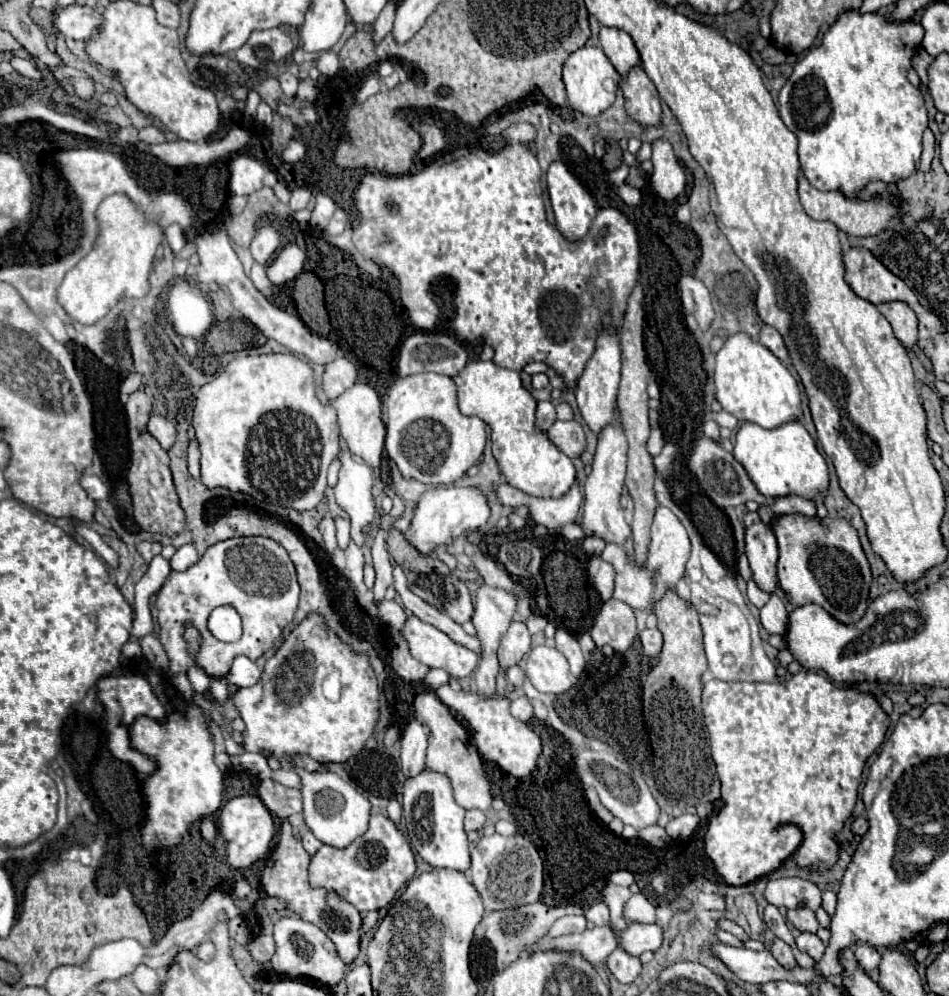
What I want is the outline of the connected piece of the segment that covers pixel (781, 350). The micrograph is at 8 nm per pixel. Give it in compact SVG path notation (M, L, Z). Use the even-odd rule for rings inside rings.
M761 326L761 332L759 332L757 342L761 342L765 348L769 348L781 362L785 362L789 358L789 352L787 352L787 348L783 344L783 338L781 338L781 334L775 328Z

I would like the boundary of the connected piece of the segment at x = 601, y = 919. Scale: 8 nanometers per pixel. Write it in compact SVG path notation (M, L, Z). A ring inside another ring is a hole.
M595 902L587 910L587 920L591 920L595 926L607 926L609 924L609 908L603 902Z

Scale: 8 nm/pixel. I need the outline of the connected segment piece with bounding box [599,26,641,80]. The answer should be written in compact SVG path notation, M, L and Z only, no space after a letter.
M601 26L599 38L601 38L603 52L607 54L607 58L611 60L611 64L615 66L615 70L619 72L619 76L623 80L627 78L627 74L633 66L641 66L641 56L627 32Z

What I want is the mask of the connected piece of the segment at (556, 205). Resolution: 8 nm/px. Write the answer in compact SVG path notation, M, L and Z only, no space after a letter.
M553 162L547 170L547 190L555 212L555 226L569 242L581 240L597 214L591 194L577 182L563 162Z

